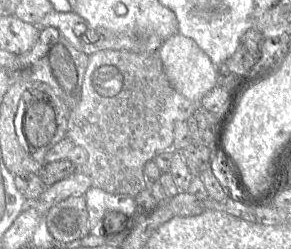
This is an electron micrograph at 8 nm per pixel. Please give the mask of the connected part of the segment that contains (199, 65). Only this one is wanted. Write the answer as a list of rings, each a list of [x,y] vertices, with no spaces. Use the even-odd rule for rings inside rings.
[[[177,33],[164,40],[158,50],[164,72],[172,87],[181,95],[193,102],[201,99],[217,86],[217,67],[197,43]]]

